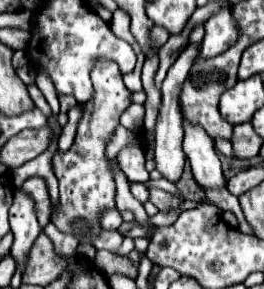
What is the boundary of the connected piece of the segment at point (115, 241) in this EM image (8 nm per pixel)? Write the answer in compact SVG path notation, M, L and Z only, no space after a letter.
M102 231L100 237L94 239L94 247L96 249L108 249L110 253L117 254L122 241L124 241L124 237L118 231Z

